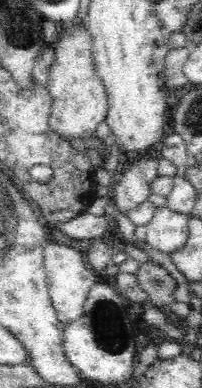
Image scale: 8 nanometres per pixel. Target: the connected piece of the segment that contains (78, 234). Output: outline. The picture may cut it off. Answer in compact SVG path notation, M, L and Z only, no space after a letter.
M85 211L84 213L77 214L75 218L69 220L69 222L61 222L60 226L57 226L57 231L60 231L65 235L65 238L71 238L75 240L100 240L104 237L108 216L106 214L99 216L90 214Z

